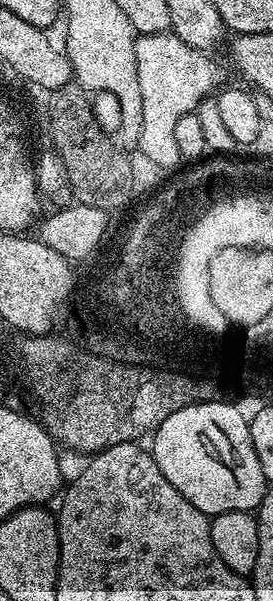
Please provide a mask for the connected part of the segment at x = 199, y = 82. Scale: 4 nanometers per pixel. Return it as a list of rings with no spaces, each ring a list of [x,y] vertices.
[[[169,31],[144,33],[138,37],[136,71],[140,75],[144,120],[140,123],[136,149],[158,169],[174,171],[183,164],[180,150],[174,146],[172,130],[183,115],[195,112],[198,104],[207,100],[219,88],[218,65],[212,58],[210,53],[202,53],[196,47],[190,47]]]

